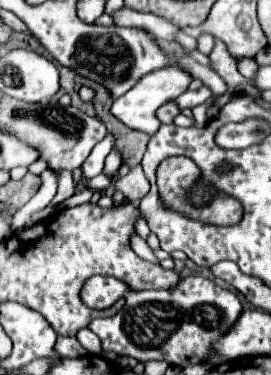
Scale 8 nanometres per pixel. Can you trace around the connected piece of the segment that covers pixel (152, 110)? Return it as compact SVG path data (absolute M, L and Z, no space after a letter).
M174 64L174 68L164 68L164 70L158 70L158 72L150 72L134 88L130 88L124 96L114 100L112 106L110 106L110 112L122 124L126 124L128 128L140 130L140 132L146 132L148 136L152 136L160 128L160 120L156 117L156 110L162 104L178 98L188 88L190 80L192 78L186 72L182 72L182 68L178 64Z

